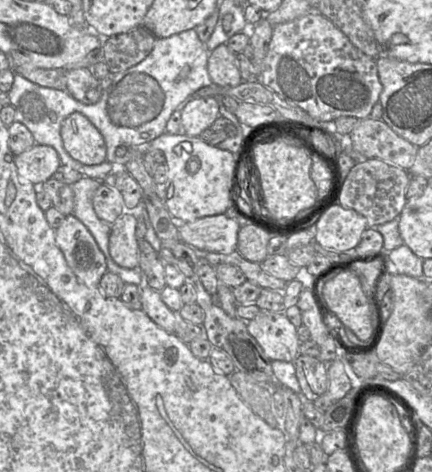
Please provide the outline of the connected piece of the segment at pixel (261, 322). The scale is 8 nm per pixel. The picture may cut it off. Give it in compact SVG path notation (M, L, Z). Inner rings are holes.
M260 310L246 323L248 332L270 361L294 362L298 357L301 342L297 337L297 329L284 312Z

